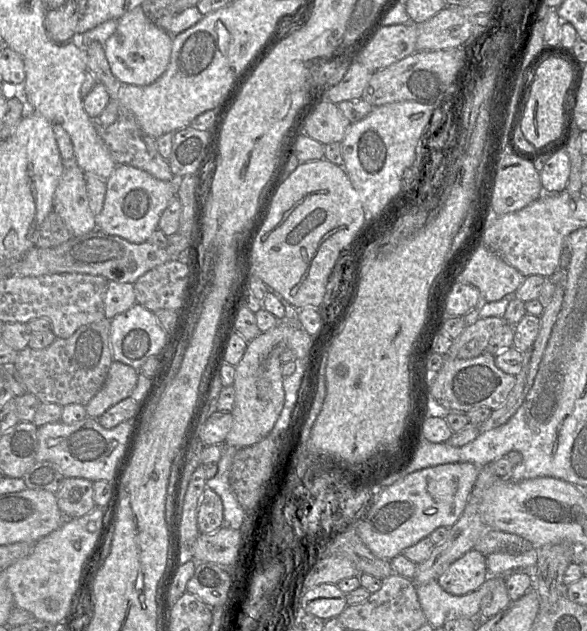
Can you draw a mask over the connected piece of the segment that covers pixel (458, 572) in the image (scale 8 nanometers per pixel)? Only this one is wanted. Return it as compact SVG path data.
M472 549L454 561L437 582L449 594L466 595L478 589L487 578L486 556Z

